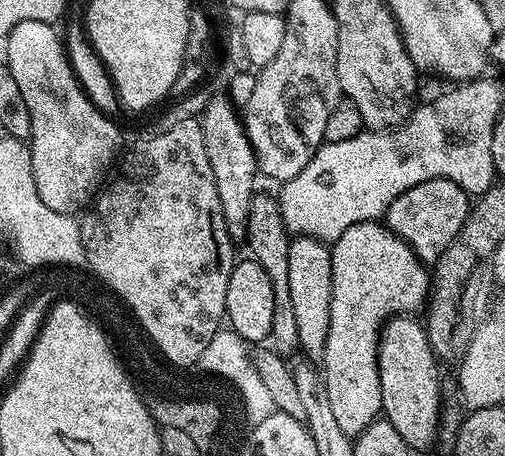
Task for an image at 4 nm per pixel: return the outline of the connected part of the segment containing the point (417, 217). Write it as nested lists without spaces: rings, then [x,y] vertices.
[[[448,178],[425,180],[409,188],[409,192],[401,192],[401,196],[397,196],[393,204],[389,204],[385,215],[385,225],[397,237],[405,240],[409,248],[413,248],[420,262],[434,264],[441,256],[441,252],[445,252],[445,248],[453,244],[453,236],[461,232],[461,224],[465,224],[472,205],[472,199],[467,191],[461,188],[461,184]]]

